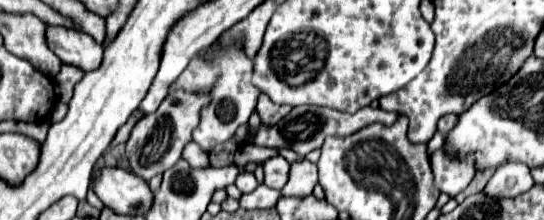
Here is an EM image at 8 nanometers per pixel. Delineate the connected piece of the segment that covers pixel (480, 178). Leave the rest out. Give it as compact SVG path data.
M487 168L484 171L478 172L475 175L475 178L471 181L469 186L463 190L463 192L459 193L455 200L460 204L467 198L467 196L470 196L471 194L475 194L477 192L481 192L484 187L486 186L487 182L490 180L491 176L494 174L495 169L493 168Z

